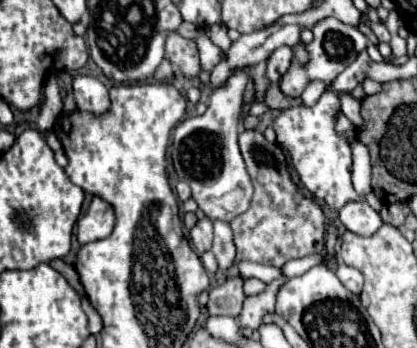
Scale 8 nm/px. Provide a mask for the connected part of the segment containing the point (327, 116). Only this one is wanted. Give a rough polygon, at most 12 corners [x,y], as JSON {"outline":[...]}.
{"outline":[[339,98],[283,110],[277,144],[315,200],[359,200],[351,146],[333,130]]}

